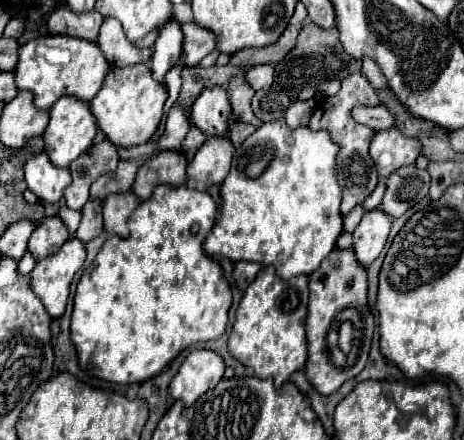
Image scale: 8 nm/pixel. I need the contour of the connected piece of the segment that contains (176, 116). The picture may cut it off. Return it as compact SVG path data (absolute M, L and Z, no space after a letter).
M176 104L170 108L164 130L158 138L160 150L180 150L186 134L190 130L190 110Z

